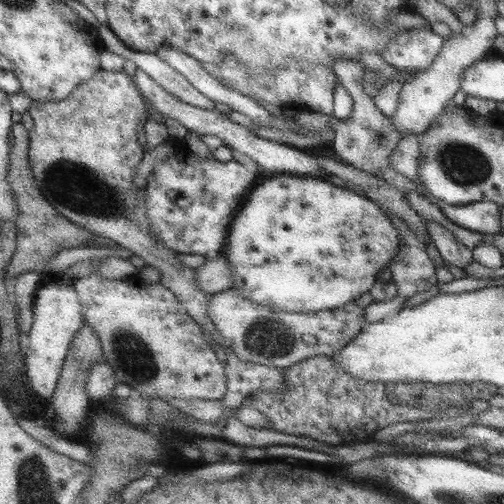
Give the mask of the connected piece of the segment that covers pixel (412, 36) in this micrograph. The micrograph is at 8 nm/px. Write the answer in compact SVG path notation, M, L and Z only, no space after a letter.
M426 28L404 30L383 52L385 61L397 70L426 70L443 49L444 38Z

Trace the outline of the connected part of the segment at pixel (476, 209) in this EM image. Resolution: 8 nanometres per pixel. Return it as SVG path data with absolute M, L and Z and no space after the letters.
M424 182L422 187L425 190L424 196L432 203L435 203L444 213L446 218L462 228L481 232L482 234L497 234L501 232L499 204L487 200L471 202L470 204L448 204L436 198Z

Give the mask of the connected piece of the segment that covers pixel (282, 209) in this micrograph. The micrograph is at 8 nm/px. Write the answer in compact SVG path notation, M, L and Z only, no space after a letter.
M265 173L249 192L245 202L241 205L234 220L231 222L227 244L222 250L222 255L231 264L234 279L233 289L238 289L252 303L260 303L286 312L308 312L343 307L352 299L366 298L369 290L374 289L374 284L377 282L376 274L383 268L389 267L390 261L397 253L400 245L401 236L395 230L389 217L368 197L358 195L347 188L342 189L322 177L314 178L313 176L292 176L284 173Z

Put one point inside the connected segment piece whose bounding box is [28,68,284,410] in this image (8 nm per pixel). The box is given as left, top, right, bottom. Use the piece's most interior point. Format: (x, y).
(84, 153)

